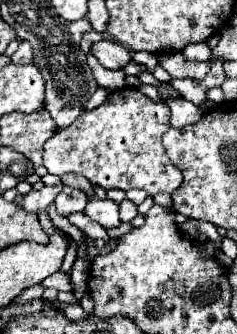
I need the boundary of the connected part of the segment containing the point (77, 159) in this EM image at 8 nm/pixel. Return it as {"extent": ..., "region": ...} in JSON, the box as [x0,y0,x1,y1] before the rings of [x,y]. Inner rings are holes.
{"extent":[43,88,181,196],"region":[[[121,88],[115,92],[109,92],[107,100],[89,112],[83,112],[71,126],[63,128],[55,136],[51,136],[45,142],[45,152],[43,152],[43,162],[45,168],[55,174],[81,174],[85,176],[91,184],[97,184],[105,190],[109,188],[119,188],[119,190],[131,190],[131,188],[143,188],[149,192],[149,196],[157,192],[173,192],[181,186],[181,170],[171,164],[163,144],[161,136],[169,130],[169,106],[165,102],[155,102],[147,98],[143,92],[137,88]]]}

